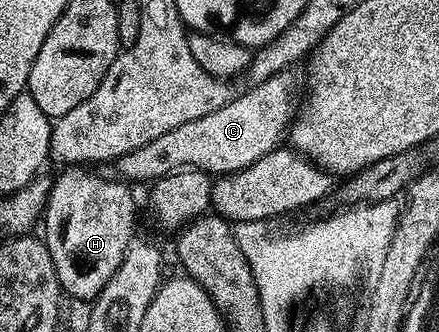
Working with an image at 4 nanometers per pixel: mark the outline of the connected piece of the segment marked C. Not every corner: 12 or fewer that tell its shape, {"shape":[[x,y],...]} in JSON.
{"shape":[[283,72],[116,163],[127,183],[235,174],[279,149],[300,86]]}

